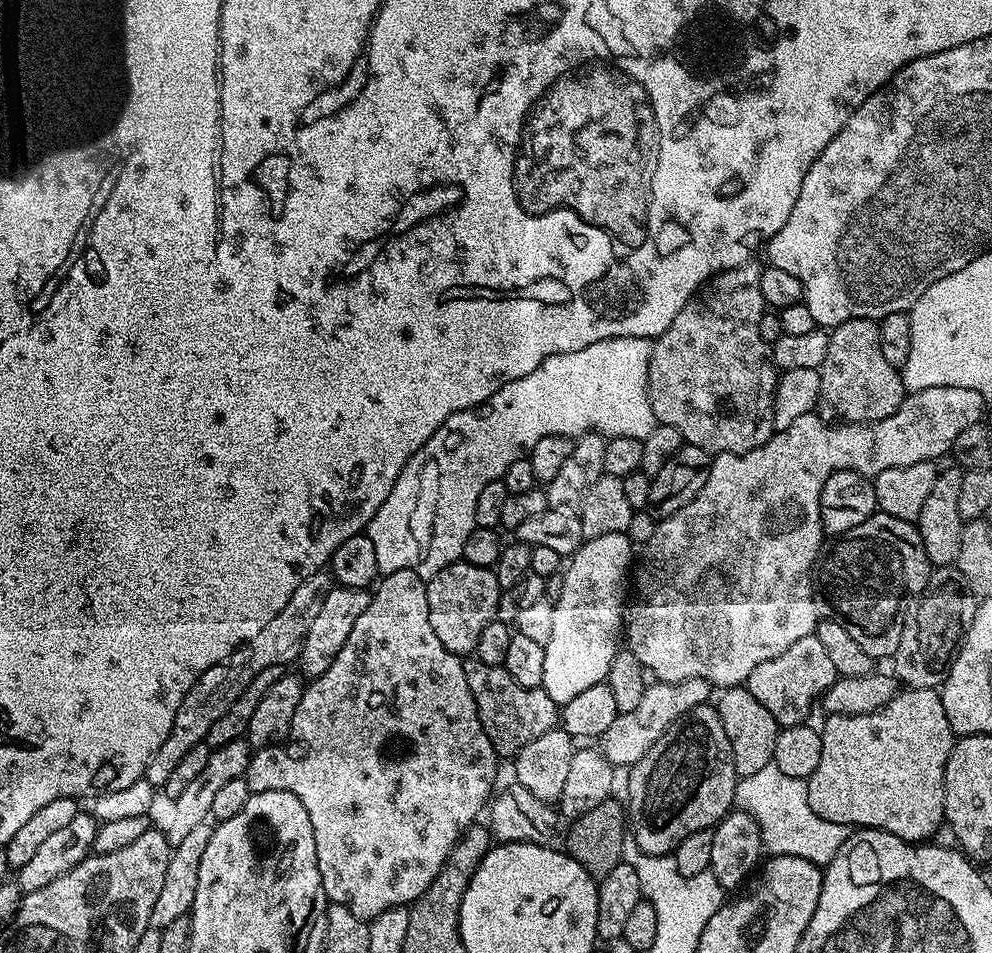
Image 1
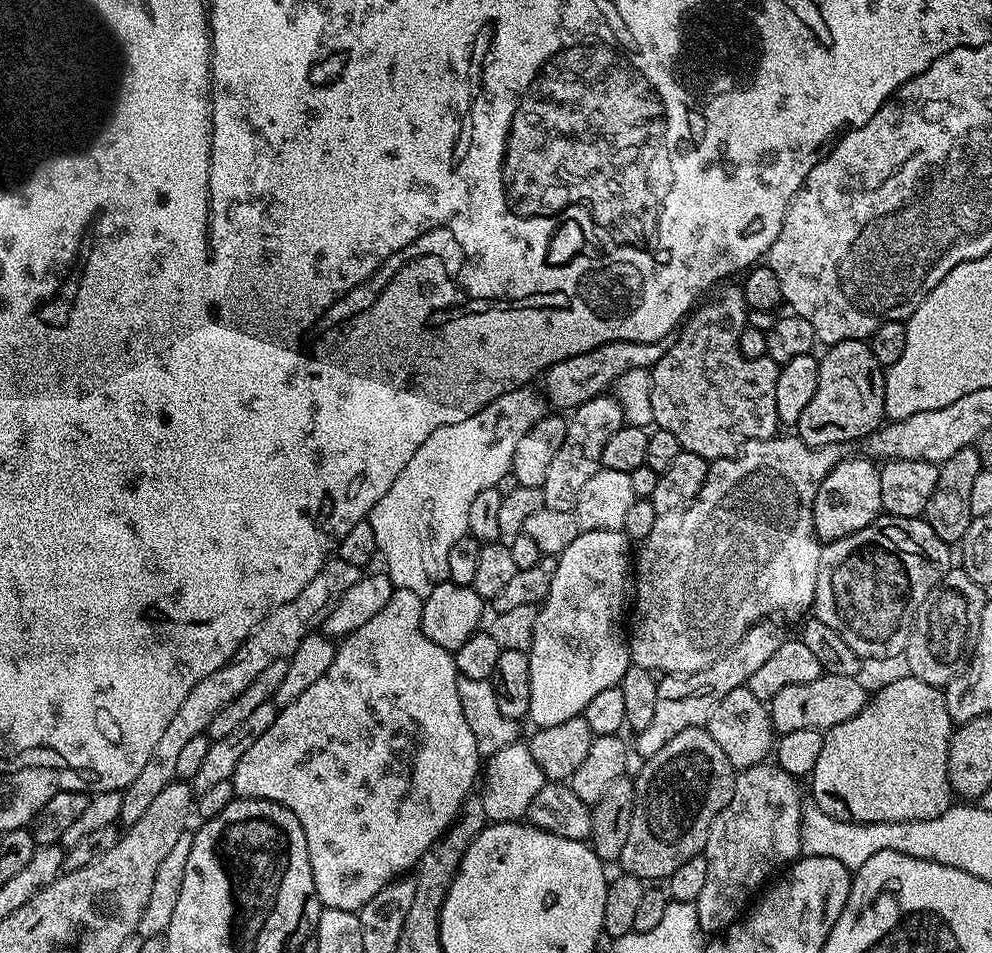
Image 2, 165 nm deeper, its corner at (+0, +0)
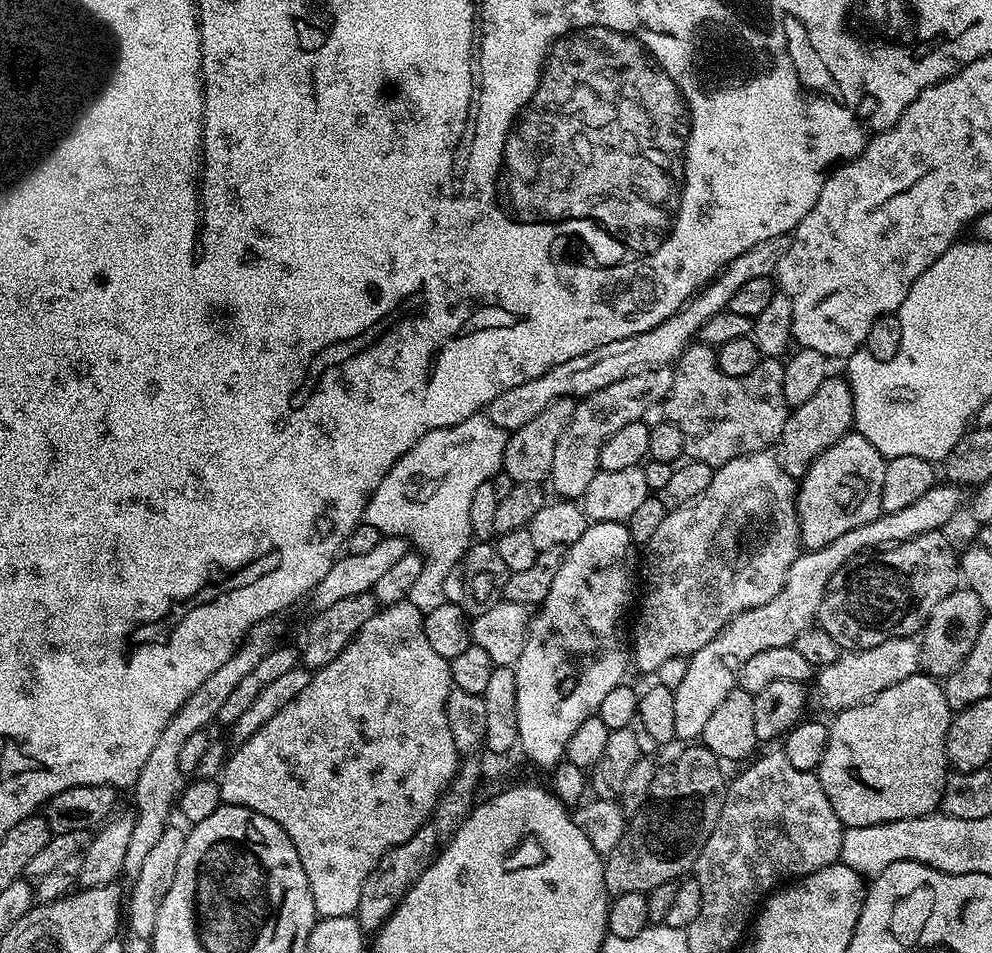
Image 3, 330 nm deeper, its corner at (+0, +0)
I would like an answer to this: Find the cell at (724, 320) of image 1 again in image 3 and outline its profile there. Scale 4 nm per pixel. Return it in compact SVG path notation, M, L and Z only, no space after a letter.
M700 343L689 344L676 359L670 394L662 401L662 407L667 423L682 430L684 456L706 462L715 470L734 458L775 445L790 409L786 394L782 394L784 365L779 359L761 359L750 374L727 377L716 364L716 352Z

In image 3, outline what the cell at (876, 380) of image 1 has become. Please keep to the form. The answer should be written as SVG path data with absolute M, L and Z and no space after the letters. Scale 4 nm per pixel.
M829 375L828 379L822 382L822 386L818 386L810 402L793 408L788 413L786 426L778 441L778 449L780 448L778 459L782 470L793 478L803 477L816 457L822 455L830 446L834 446L834 442L838 442L853 431L853 414L854 402L847 379L843 375Z

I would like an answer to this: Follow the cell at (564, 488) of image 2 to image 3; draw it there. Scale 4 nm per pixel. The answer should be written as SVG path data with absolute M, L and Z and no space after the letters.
M671 367L642 368L626 378L618 378L618 382L610 382L603 390L594 390L594 394L577 399L574 418L570 418L570 426L562 430L562 438L558 438L558 446L554 449L554 462L550 465L548 480L555 495L574 501L583 498L586 486L590 486L594 474L600 471L600 455L602 446L606 446L606 438L630 422L643 420L646 406L665 400L671 385Z

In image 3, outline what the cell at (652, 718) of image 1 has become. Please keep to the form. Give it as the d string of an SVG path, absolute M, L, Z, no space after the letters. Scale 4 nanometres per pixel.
M948 482L937 483L911 506L876 516L866 522L866 526L858 526L855 530L834 538L830 546L801 551L786 574L782 590L778 590L770 602L739 612L713 640L706 642L706 646L702 646L702 650L695 652L688 660L686 674L674 690L676 740L692 742L700 737L702 730L706 730L710 714L714 714L715 708L722 703L722 698L726 698L726 694L730 694L730 690L739 685L742 666L746 666L746 661L753 654L759 654L762 650L775 650L778 646L793 646L798 634L813 627L820 615L826 586L842 565L861 554L900 544L904 540L913 540L915 536L927 532L941 531L945 527L943 524L950 523L952 515L960 508L959 490L959 487Z

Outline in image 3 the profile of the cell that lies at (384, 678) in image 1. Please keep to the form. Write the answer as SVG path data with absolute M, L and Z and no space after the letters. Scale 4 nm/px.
M409 600L381 607L358 630L358 634L325 668L311 673L306 690L294 698L294 702L286 702L254 738L239 745L229 755L224 770L218 777L220 798L226 804L240 804L243 808L254 810L282 826L294 846L298 850L298 858L302 862L302 870L306 870L306 882L310 882L310 894L314 898L316 915L320 918L342 918L355 913L358 898L362 898L362 886L366 886L366 878L374 866L391 848L406 842L423 824L432 819L438 798L446 790L446 786L456 776L456 769L462 759L460 751L454 746L454 734L450 734L450 722L446 722L446 698L452 693L452 669L450 662L437 654L426 642L424 633L425 613L418 610Z

